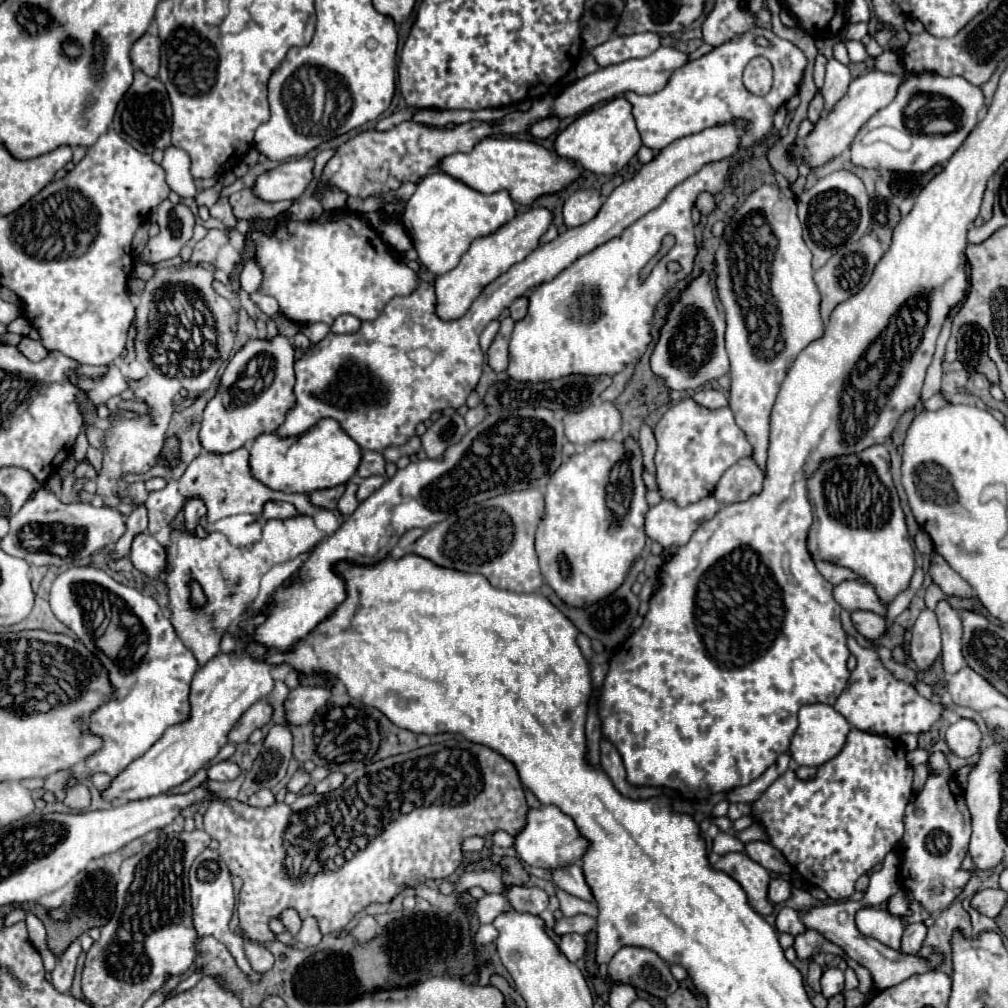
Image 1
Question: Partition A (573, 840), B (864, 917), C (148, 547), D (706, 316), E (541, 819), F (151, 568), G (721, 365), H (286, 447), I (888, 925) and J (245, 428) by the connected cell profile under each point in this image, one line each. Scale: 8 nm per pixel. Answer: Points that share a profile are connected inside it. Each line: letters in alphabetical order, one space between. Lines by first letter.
A E
B I
C F
D G
H
J

